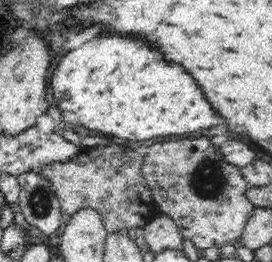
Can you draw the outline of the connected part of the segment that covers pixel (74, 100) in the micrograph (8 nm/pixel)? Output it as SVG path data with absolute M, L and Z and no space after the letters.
M96 37L60 57L50 75L50 93L68 121L98 135L126 141L148 141L210 129L218 117L204 103L200 89L178 65L164 63L142 41Z

